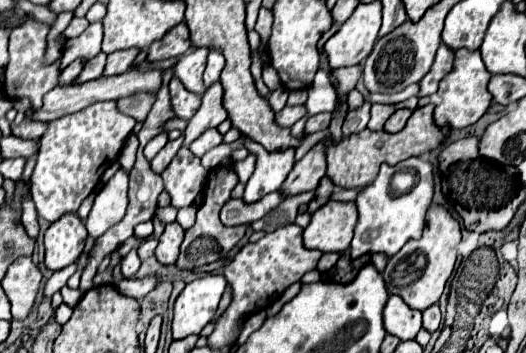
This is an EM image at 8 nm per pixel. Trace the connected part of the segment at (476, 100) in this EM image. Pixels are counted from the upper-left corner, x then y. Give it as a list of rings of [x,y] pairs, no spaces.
[[[459,48],[455,52],[453,70],[439,82],[437,96],[441,102],[435,106],[435,122],[439,126],[451,126],[451,128],[465,128],[469,124],[475,124],[485,114],[485,110],[489,108],[489,104],[493,100],[487,90],[489,78],[491,78],[491,74],[481,60],[481,52],[479,50],[471,52],[471,50]]]

